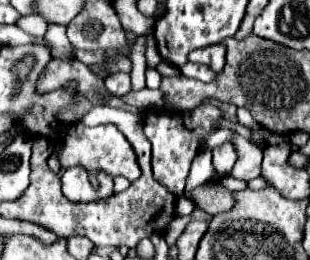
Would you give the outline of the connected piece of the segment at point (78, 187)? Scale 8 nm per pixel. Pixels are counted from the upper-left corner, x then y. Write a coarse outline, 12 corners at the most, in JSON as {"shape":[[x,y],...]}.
{"shape":[[83,168],[63,172],[63,194],[71,202],[89,202],[113,194],[113,178],[99,174],[93,188]]}

